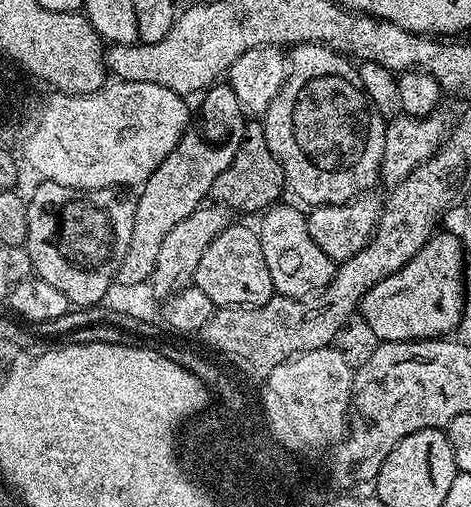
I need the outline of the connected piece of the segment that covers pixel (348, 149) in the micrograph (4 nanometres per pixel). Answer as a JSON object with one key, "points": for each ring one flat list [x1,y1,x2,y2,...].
{"points":[[297,43,290,48,289,67,287,79,281,85,281,89,277,93,275,100,269,105,269,109,261,117,261,122,265,133,265,141,269,141,269,149,273,153,273,157,277,157,277,161,283,164,283,178,290,194,292,191,300,199,300,201,298,200,300,204,307,203,306,205,311,207,328,207,334,203,348,203,351,199,360,198,364,193,370,192,367,190,375,182,380,182,387,123,383,118,383,114,371,106,369,97,360,83,356,64,348,56,341,55,338,51,333,51,331,48,323,46,322,43]]}

